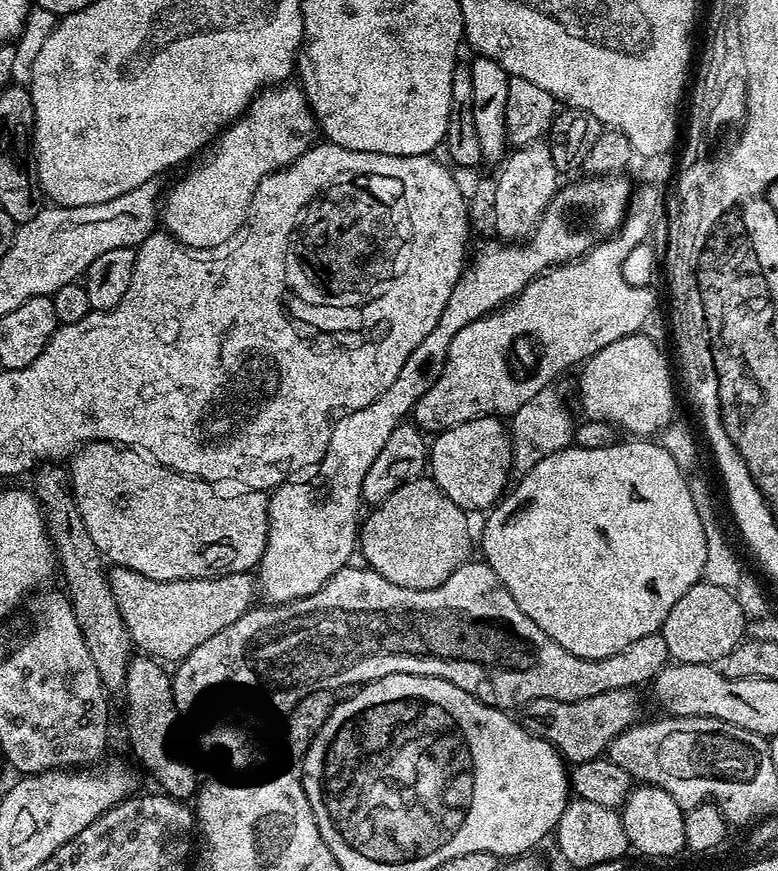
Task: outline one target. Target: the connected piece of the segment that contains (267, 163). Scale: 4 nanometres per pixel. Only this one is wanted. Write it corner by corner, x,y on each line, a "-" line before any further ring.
285,82
263,89
252,99
243,117
229,124
216,137
211,147
203,153
204,161
201,164
193,163
193,168
169,192
167,189
162,200
163,227
189,248
211,250
227,245
245,227
252,196
260,185
261,178
293,164
303,152
312,147
317,136
316,117
312,115
299,83

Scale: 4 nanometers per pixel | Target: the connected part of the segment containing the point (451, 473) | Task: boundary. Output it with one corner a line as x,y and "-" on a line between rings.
476,416
470,422
447,428
433,440
436,441
430,444
430,479
458,507
488,510
505,495
512,472
512,437
503,419

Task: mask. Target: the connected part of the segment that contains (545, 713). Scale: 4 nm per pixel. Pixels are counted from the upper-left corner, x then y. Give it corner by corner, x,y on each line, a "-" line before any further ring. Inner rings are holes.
623,688
606,690
606,694
594,694
594,698
582,698
578,702
534,698
534,702
526,702
519,709
518,719
531,736
550,742
550,746
554,746
569,765
585,764
601,759
607,753
610,742
641,719
640,694
639,691

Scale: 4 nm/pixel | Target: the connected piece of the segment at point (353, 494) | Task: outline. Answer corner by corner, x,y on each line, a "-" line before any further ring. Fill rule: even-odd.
588,174
585,180
576,180
573,184
557,187
552,195
551,202
546,206
536,229
523,242
495,242
488,244
476,257
473,255
470,266
465,267
460,281
448,299
446,310
442,310
442,318
438,318
438,326
414,346
414,354
406,358
406,366
398,370
398,378
386,386
386,390
370,406
362,406
362,410
348,412
332,428
328,449
318,467
313,480
296,480
285,482
275,489
268,497
268,545
262,554
258,565
258,588
265,601
272,604
288,604
292,600
301,600
326,586
326,582
338,570
342,570
349,563
348,560
358,548
358,525
362,520
362,482
366,478
366,470
378,458
382,446
394,434
397,426
405,423
406,417
416,407
418,398
426,394
426,390
444,369
444,361
448,359
450,342
454,342
454,334
462,330
470,322
489,312
497,311
501,306
509,303
523,290
535,276
542,276
549,268
557,264
566,264
575,260
577,256
589,252
601,240
607,240
619,229
624,222
628,211
628,202
634,191
633,185
628,185
627,175
624,174

